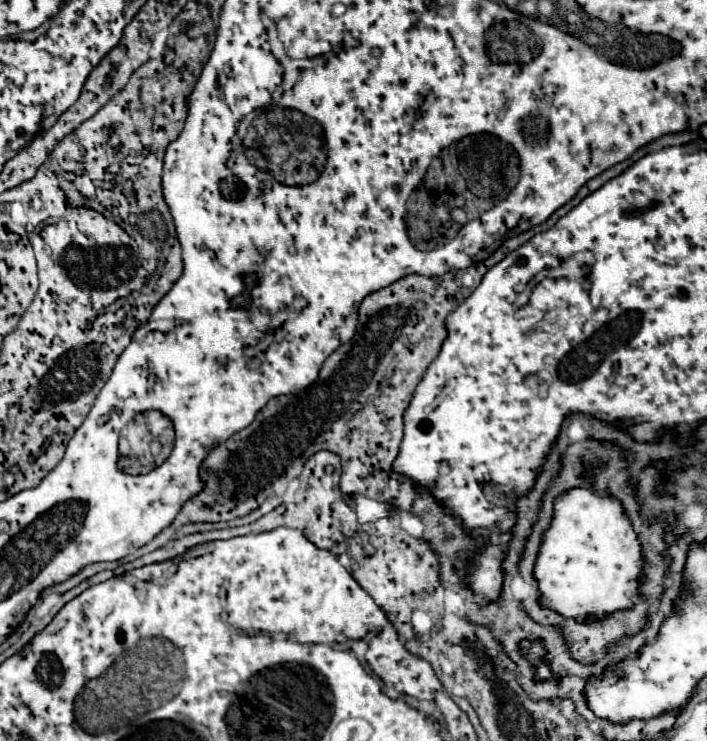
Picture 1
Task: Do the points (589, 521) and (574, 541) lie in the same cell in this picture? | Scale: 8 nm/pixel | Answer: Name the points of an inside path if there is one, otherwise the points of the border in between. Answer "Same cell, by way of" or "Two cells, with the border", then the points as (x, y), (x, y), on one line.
Same cell, by way of (582, 532)

